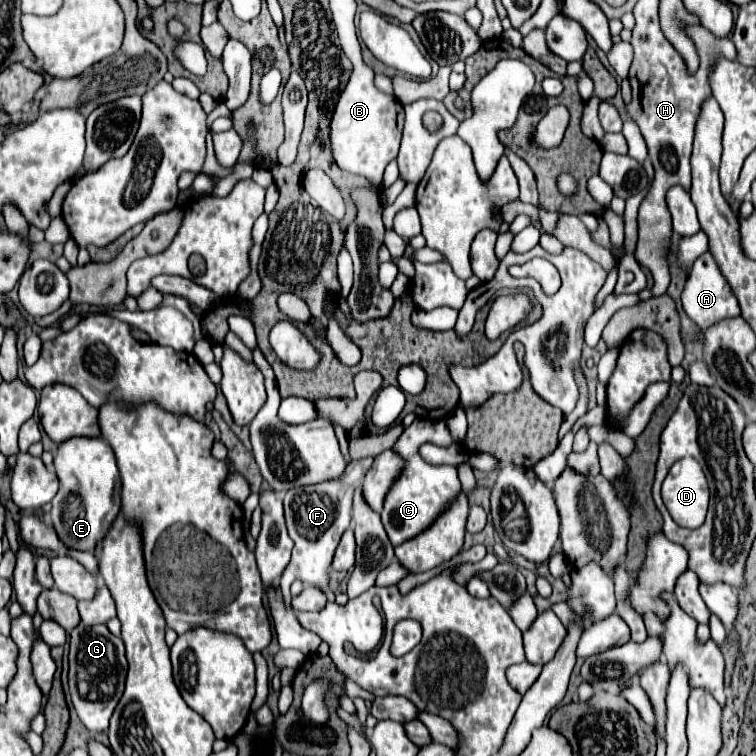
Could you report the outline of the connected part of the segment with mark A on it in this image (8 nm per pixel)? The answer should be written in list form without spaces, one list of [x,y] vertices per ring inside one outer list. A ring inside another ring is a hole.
[[[706,252],[704,256],[700,256],[694,262],[690,274],[692,276],[688,276],[688,282],[686,282],[684,292],[682,292],[682,306],[700,330],[710,328],[716,320],[722,320],[722,318],[728,318],[728,316],[740,316],[738,300],[736,300],[728,280],[722,276],[722,272],[720,272],[720,268],[718,268],[718,264],[716,264],[716,260],[710,252]]]

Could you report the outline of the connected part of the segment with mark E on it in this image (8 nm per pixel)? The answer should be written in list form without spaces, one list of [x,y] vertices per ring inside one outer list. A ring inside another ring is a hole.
[[[70,438],[54,456],[60,490],[52,498],[50,520],[68,550],[94,552],[118,514],[118,466],[112,448],[102,438]]]

